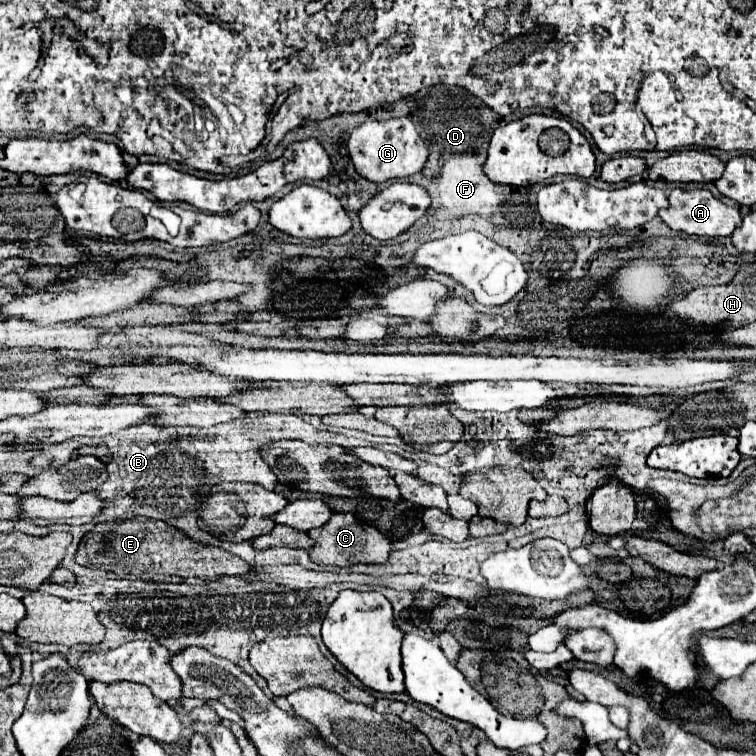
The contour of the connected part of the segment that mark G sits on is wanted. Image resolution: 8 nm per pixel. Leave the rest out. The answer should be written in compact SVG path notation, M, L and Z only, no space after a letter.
M405 116L385 118L385 120L369 118L367 122L357 126L349 134L347 150L349 150L351 162L355 164L355 170L371 182L383 182L389 178L405 178L409 174L415 174L423 168L429 154L427 146L417 134L415 124Z

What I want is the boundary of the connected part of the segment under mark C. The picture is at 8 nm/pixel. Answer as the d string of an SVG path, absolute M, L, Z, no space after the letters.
M335 512L329 522L317 530L309 532L315 540L315 546L309 550L309 558L317 564L327 566L351 566L351 564L385 564L391 554L391 540L383 538L383 534L373 524L359 522L355 514L349 512Z

